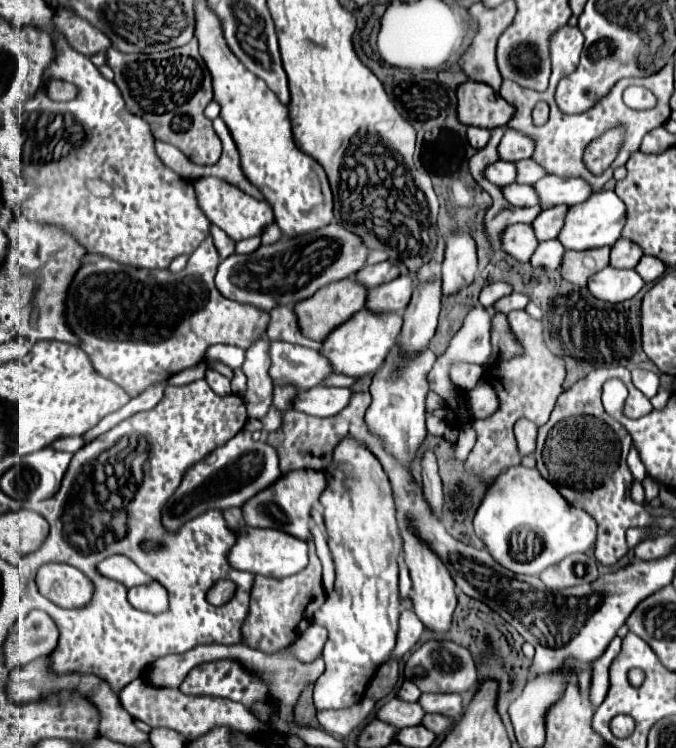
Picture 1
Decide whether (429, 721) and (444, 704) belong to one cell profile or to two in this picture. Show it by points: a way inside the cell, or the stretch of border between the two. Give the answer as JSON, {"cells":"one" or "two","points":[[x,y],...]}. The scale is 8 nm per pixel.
{"cells":"two","points":[[427,714],[445,715],[447,718],[450,718],[454,721]]}

